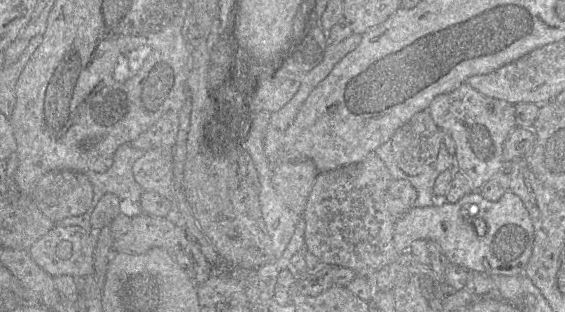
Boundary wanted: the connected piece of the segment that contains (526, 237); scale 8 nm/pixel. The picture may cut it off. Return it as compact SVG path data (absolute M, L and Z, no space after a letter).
M507 191L497 202L471 192L454 204L438 200L432 206L413 207L401 216L394 226L395 248L407 252L416 240L436 242L450 263L471 272L518 276L524 275L532 254L534 227L523 202L512 192Z

